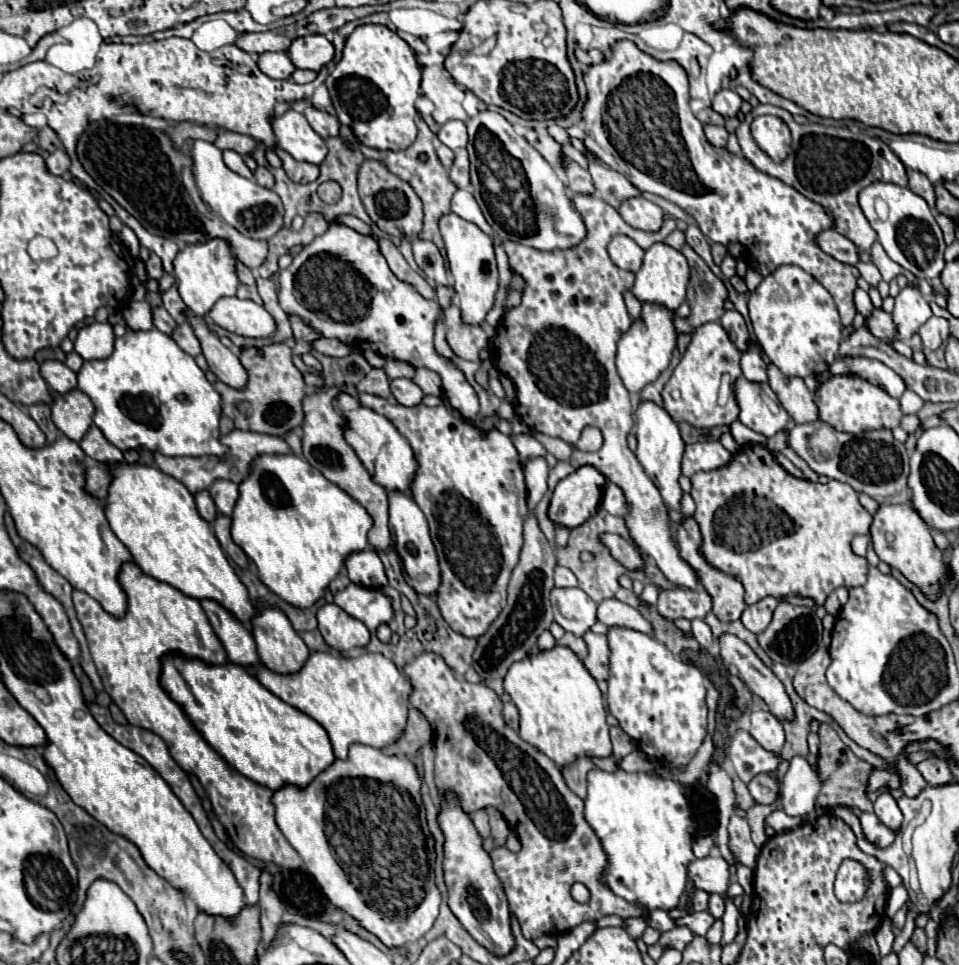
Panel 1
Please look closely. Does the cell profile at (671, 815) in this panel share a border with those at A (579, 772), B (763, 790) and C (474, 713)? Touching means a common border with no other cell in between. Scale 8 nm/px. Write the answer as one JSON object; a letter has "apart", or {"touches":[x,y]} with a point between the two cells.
{"A":{"touches":[587,782]},"B":"apart","C":{"touches":[605,865]}}

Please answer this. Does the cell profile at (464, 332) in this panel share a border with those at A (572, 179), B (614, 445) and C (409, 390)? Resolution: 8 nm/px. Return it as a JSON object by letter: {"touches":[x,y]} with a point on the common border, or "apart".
{"A":"apart","B":{"touches":[491,337]},"C":"apart"}

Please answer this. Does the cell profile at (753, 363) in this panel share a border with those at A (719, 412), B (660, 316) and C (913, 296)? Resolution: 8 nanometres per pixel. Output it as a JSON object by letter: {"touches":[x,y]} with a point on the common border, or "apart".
{"A":{"touches":[740,364]},"B":"apart","C":"apart"}

